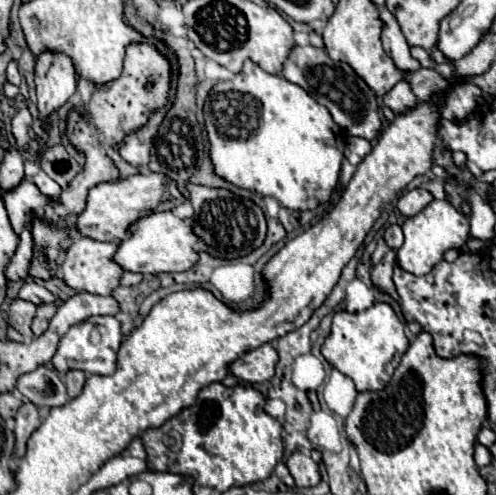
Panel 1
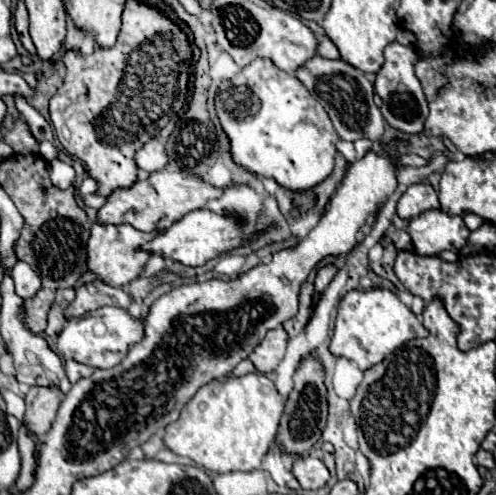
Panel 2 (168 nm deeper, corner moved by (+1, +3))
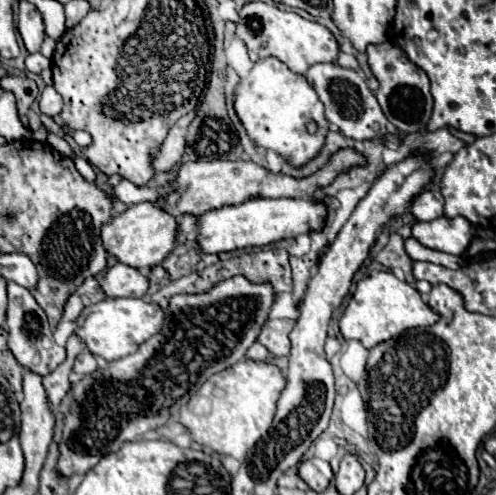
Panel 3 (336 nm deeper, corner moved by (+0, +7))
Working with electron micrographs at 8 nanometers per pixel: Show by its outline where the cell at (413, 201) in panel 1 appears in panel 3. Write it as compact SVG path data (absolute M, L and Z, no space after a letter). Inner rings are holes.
M424 189L418 197L414 197L408 211L416 217L416 221L432 221L444 215L442 193L438 189Z

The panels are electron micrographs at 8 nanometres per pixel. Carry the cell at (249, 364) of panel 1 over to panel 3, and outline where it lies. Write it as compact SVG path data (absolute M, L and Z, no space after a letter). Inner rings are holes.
M268 319L262 327L258 343L262 343L272 357L290 355L290 331L294 327L292 319Z

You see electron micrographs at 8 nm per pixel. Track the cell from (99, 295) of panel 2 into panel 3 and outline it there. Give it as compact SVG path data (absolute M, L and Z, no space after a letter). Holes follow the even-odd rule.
M116 263L104 273L100 285L106 297L112 297L112 299L114 297L142 297L148 289L148 279L142 271Z

